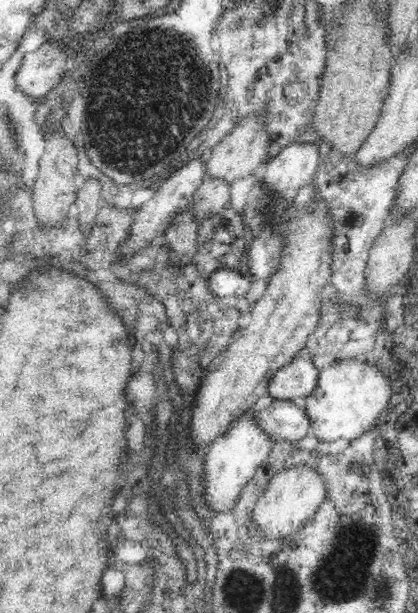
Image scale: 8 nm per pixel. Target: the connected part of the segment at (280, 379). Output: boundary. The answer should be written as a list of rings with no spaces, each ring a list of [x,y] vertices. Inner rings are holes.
[[[300,350],[287,365],[278,370],[269,381],[267,394],[272,399],[288,399],[299,405],[314,391],[319,371],[312,365],[312,359]]]

